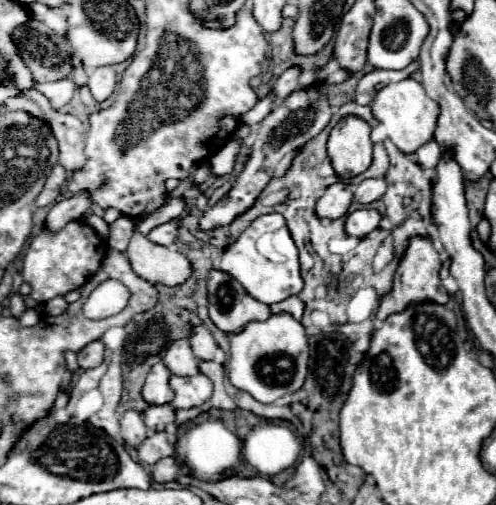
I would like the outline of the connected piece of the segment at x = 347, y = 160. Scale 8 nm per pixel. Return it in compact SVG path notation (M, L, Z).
M345 117L333 127L329 141L327 141L327 157L329 157L337 177L351 179L355 175L361 175L371 165L373 143L371 143L369 133L371 133L371 127L363 119L357 119L357 117Z

